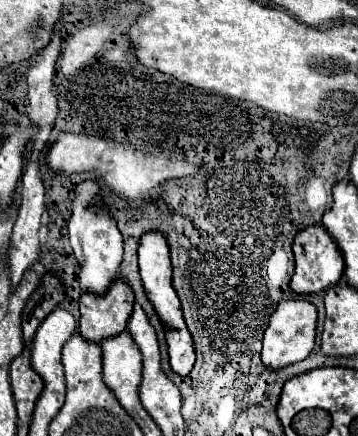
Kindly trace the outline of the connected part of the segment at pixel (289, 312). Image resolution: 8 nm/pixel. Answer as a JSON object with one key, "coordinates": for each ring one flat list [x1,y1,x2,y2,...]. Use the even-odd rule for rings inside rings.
{"coordinates":[[300,297,282,299,276,311,272,313,268,329,264,333,264,349,262,349,264,365,272,369,282,369,286,365,306,359,316,343,316,317,318,317,318,311,310,301]]}

